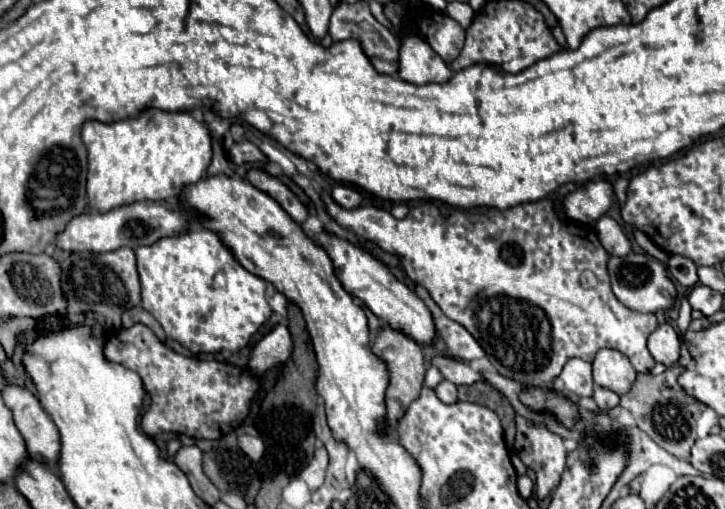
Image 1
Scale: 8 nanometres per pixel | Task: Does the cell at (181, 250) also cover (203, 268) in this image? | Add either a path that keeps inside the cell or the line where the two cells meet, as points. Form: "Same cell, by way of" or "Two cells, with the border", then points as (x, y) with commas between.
Same cell, by way of (193, 261)

